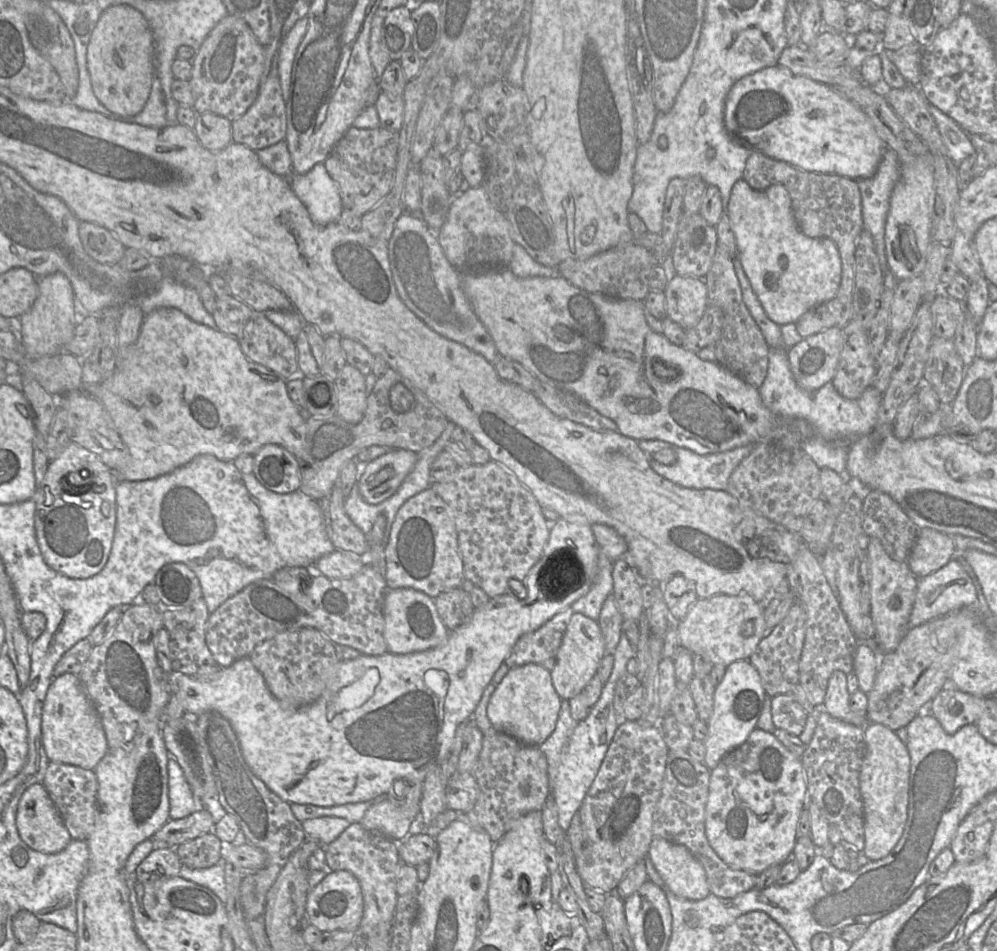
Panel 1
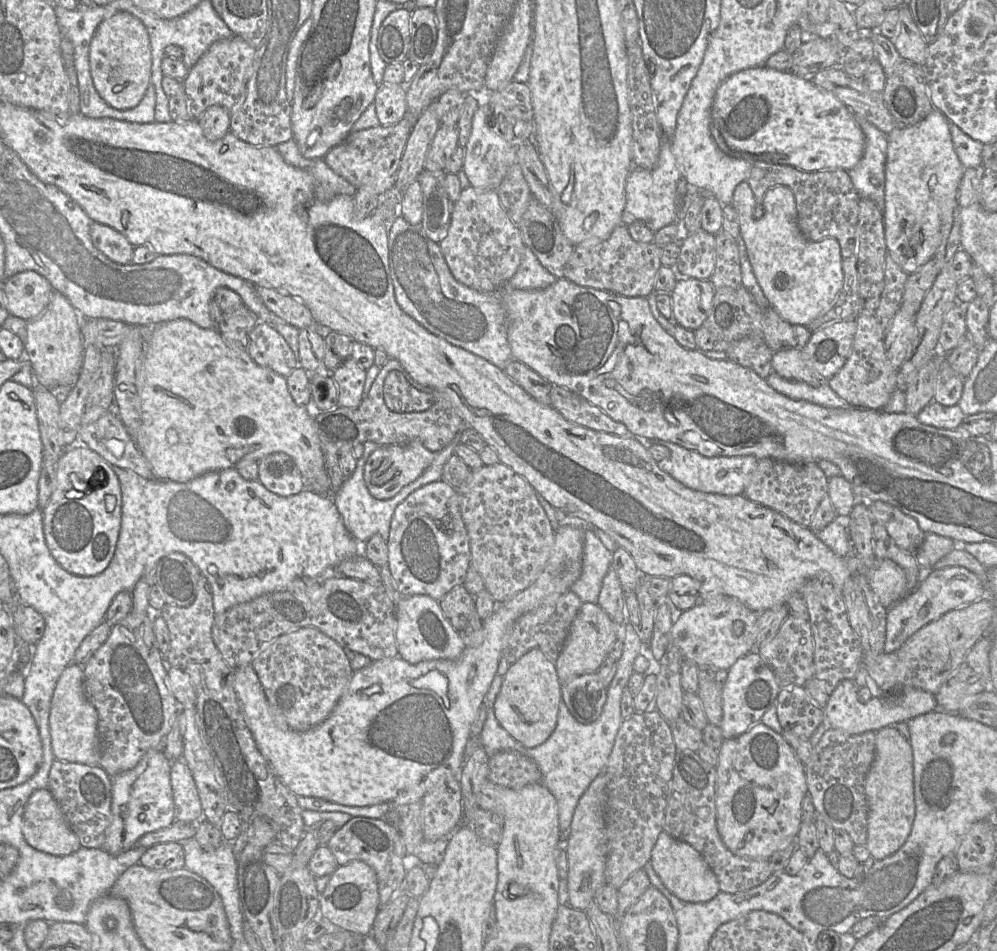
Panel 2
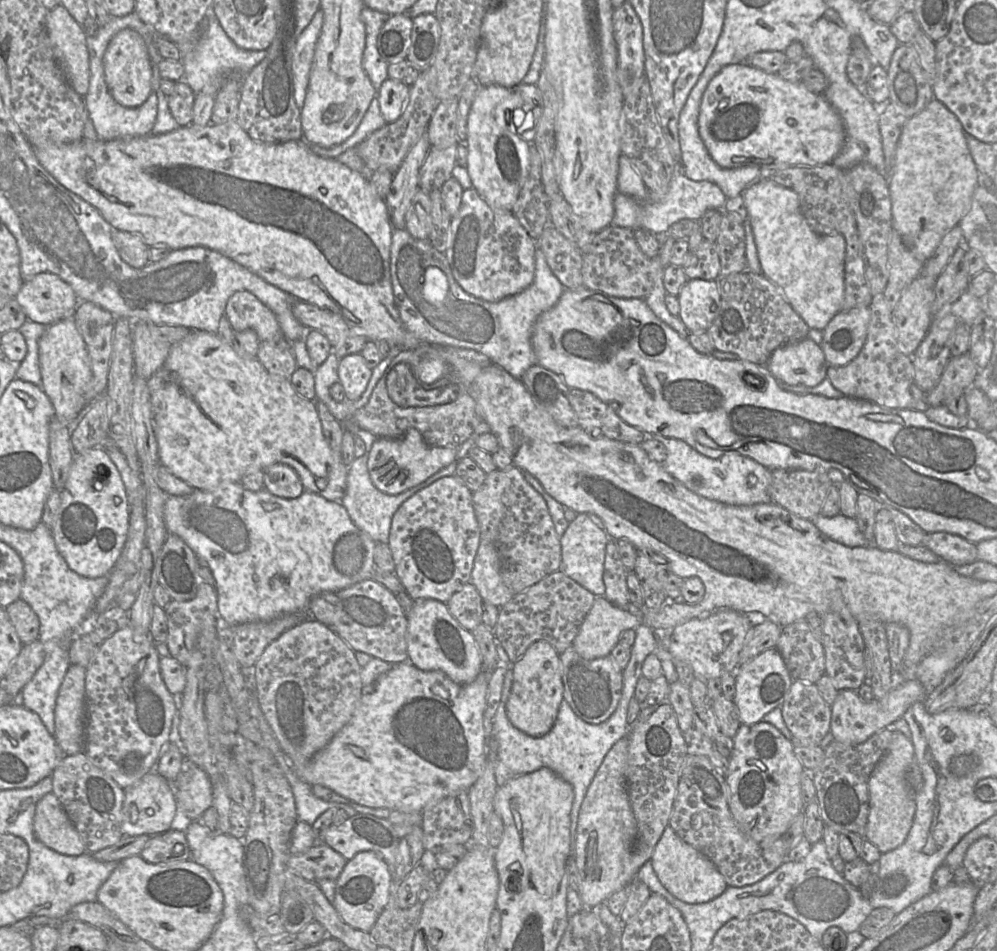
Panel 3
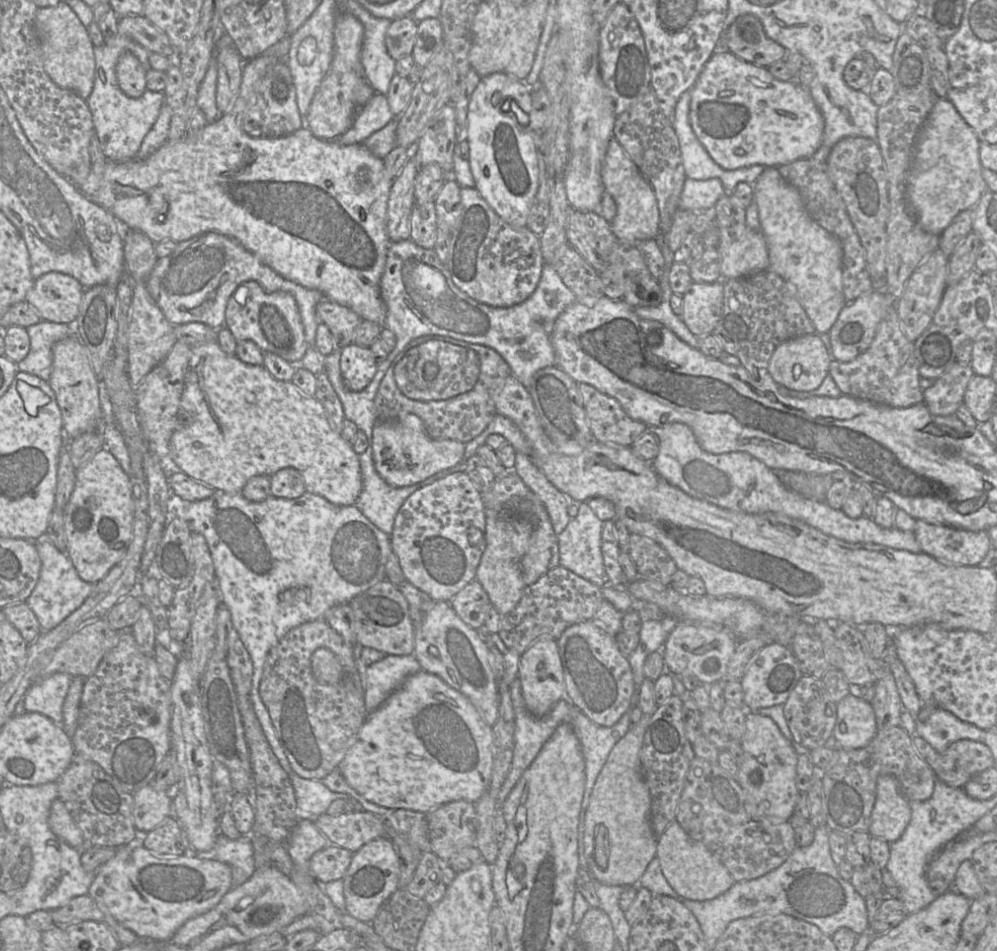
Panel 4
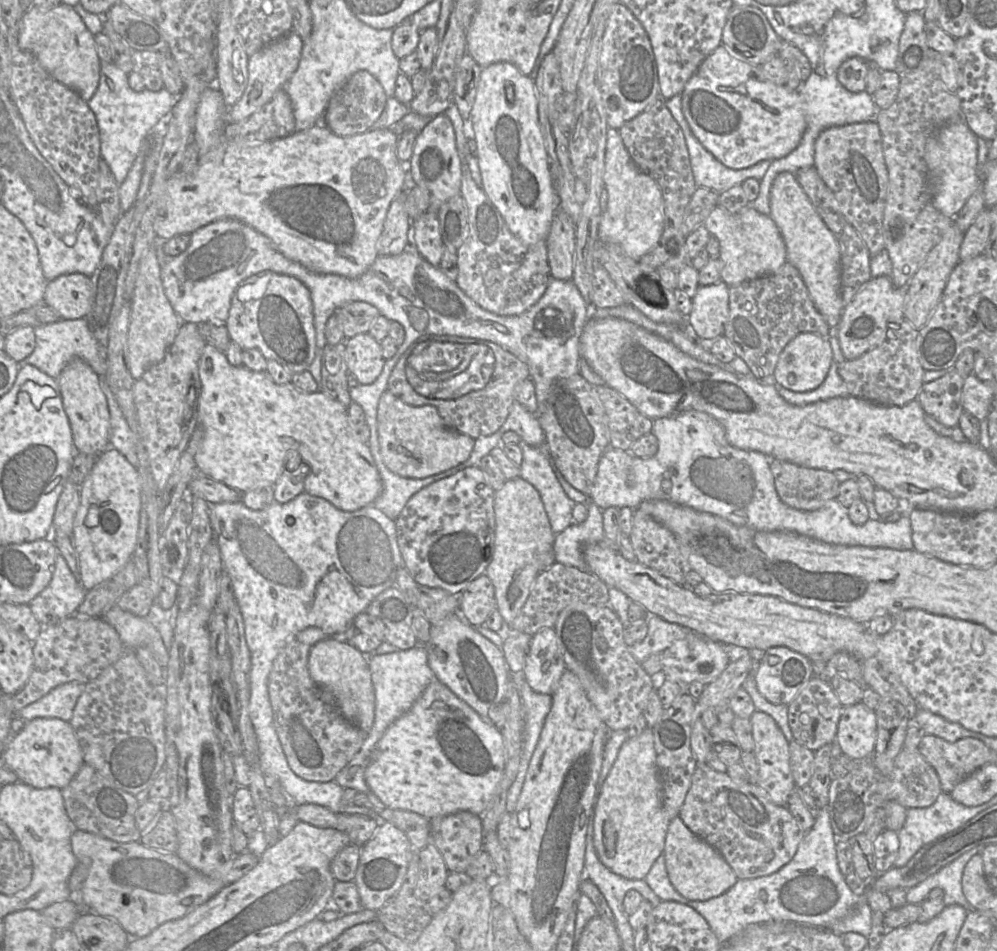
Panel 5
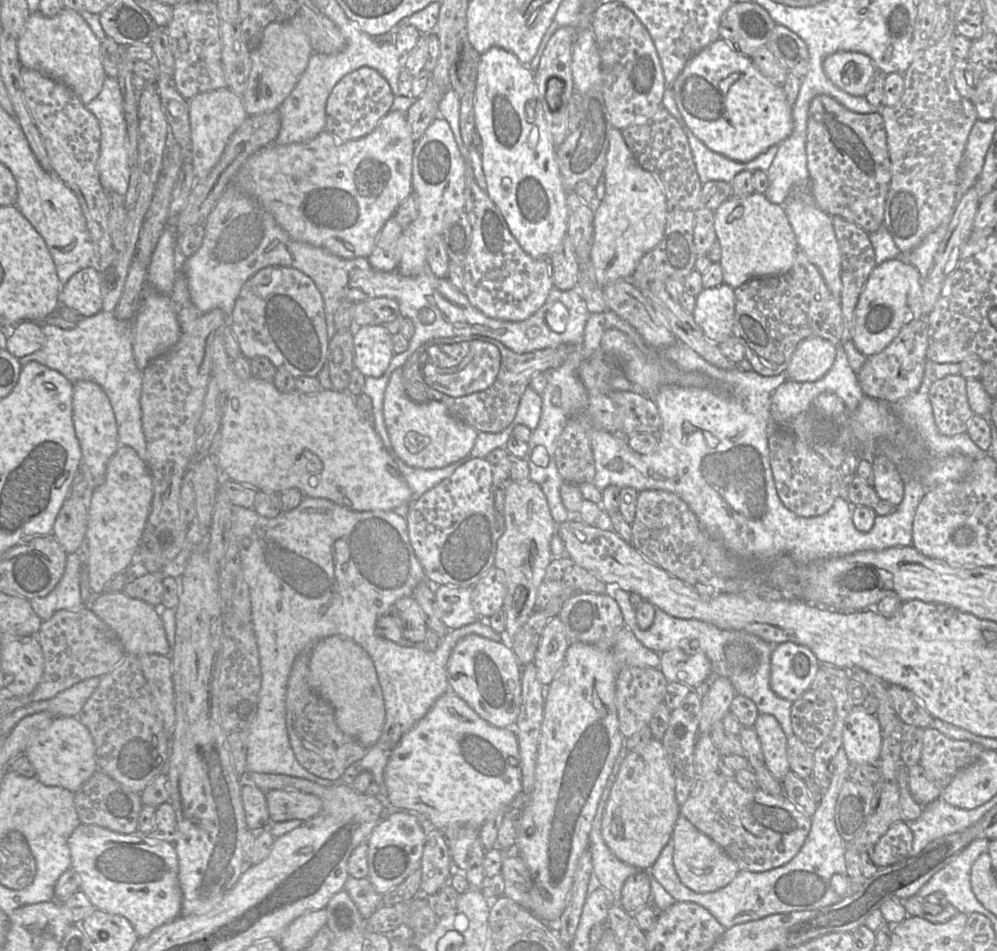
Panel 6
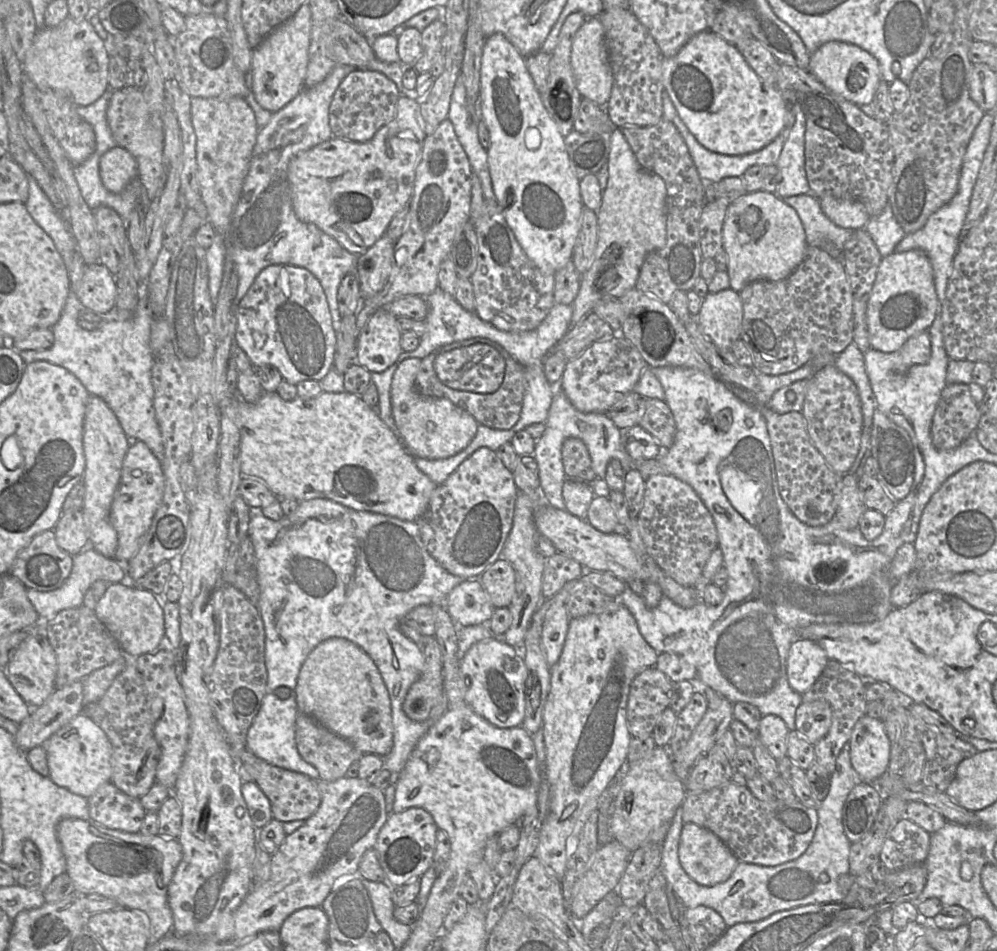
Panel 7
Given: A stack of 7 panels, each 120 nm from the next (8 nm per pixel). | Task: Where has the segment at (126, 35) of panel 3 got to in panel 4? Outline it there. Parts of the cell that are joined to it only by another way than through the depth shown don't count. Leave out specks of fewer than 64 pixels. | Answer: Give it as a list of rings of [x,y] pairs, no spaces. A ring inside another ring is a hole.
[[[123,52],[116,65],[116,76],[120,89],[131,98],[138,98],[146,90],[146,70],[131,52]]]

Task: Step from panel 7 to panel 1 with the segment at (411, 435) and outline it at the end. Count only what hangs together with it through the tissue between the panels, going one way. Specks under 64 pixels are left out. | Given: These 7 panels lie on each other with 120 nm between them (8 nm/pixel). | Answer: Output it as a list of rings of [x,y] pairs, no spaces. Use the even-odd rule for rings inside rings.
[[[391,449],[369,461],[357,481],[362,498],[377,505],[391,497],[400,487],[417,461],[417,453],[405,449]]]

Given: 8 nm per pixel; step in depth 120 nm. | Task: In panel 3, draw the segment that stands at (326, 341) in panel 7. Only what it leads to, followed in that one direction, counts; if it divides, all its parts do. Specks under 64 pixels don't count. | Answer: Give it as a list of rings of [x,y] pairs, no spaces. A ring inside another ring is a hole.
[[[235,292],[227,301],[225,315],[233,330],[252,329],[262,341],[284,338],[275,314],[251,292]]]

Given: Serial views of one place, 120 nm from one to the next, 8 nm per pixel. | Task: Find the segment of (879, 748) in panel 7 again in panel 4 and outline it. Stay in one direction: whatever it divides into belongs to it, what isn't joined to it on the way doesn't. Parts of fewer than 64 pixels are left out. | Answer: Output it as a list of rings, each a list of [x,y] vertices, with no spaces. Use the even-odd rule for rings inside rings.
[[[851,686],[851,693],[837,703],[837,719],[833,736],[838,746],[844,749],[863,748],[877,732],[876,716],[872,705],[858,697],[857,689]]]

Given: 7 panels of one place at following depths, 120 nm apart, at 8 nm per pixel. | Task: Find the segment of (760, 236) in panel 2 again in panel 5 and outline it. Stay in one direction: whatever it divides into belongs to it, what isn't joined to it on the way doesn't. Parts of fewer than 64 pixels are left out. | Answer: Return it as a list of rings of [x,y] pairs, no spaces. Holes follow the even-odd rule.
[[[781,172],[775,177],[769,205],[769,216],[777,225],[786,246],[787,262],[799,271],[815,307],[834,330],[844,310],[841,257],[834,235],[815,210],[794,173]]]

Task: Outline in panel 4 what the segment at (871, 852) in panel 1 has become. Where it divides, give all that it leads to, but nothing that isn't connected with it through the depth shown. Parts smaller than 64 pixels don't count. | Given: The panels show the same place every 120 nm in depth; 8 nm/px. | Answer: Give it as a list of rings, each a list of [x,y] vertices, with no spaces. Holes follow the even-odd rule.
[[[889,774],[880,775],[868,830],[870,836],[891,844],[902,836],[910,819],[910,801],[902,794],[897,779]]]

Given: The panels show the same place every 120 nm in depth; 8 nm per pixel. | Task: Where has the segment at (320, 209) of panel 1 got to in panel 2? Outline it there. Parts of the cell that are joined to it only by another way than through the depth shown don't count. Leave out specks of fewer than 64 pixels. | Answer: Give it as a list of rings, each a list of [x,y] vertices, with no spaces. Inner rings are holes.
[[[324,159],[316,160],[310,168],[305,169],[310,171],[316,180],[315,195],[320,202],[327,202],[339,195],[354,196],[357,191],[344,178],[335,174]]]

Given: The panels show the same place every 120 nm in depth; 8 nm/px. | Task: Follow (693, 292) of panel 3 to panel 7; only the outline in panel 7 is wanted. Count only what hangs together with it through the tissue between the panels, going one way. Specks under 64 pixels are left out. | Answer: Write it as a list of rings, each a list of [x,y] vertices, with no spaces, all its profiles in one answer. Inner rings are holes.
[[[731,288],[709,293],[696,316],[703,334],[721,349],[729,349],[740,339],[743,304],[740,292]]]

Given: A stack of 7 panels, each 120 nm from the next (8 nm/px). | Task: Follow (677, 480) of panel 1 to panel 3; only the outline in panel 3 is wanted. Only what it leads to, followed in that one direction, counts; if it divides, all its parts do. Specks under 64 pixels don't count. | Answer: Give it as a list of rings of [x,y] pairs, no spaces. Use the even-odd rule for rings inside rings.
[[[647,435],[659,440],[666,448],[667,456],[663,468],[690,491],[710,500],[730,505],[750,506],[770,503],[769,485],[771,470],[738,452],[725,452],[717,459],[706,457],[683,440]]]

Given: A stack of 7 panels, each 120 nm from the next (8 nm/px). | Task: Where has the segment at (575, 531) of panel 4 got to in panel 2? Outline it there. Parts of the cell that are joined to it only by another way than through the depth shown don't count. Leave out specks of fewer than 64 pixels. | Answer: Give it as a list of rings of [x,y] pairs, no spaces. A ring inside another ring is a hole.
[[[585,527],[583,538],[582,571],[570,590],[583,603],[598,604],[603,579],[611,567],[613,553],[603,545],[593,528]]]

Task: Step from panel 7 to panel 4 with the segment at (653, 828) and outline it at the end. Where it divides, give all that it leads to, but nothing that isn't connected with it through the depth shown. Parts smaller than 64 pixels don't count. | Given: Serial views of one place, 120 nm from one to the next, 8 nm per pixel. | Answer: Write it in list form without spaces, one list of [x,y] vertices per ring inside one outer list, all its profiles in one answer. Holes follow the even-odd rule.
[[[643,714],[634,727],[630,727],[612,748],[590,794],[584,822],[584,855],[592,877],[606,885],[636,886],[650,861],[656,857],[658,838],[650,821],[651,797],[640,761],[644,734],[652,715]]]

